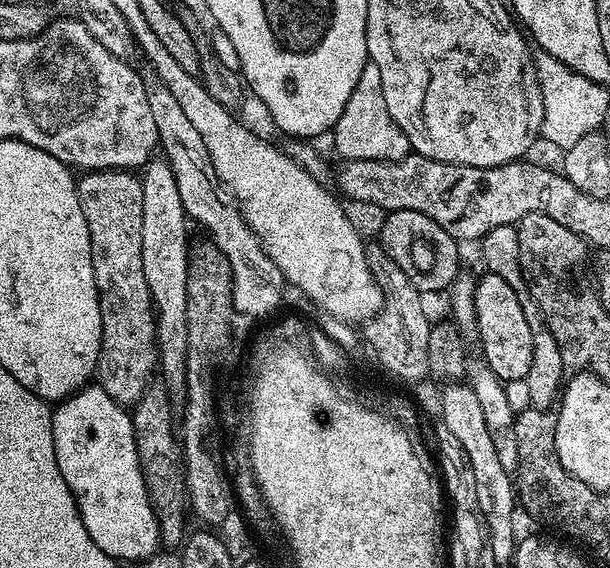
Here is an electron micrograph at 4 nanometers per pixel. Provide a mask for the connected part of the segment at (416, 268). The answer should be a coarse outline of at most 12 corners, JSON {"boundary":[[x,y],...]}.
{"boundary":[[392,210],[380,245],[420,292],[460,273],[459,243],[424,212]]}

